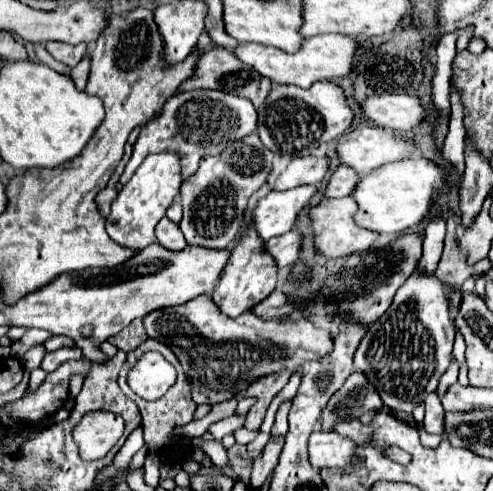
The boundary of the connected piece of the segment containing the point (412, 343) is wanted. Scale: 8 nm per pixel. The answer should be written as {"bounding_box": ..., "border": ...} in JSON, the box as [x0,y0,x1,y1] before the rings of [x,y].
{"bounding_box":[355,271,455,417],"border":[[[413,271],[413,275],[397,291],[385,315],[379,317],[379,321],[369,325],[365,337],[361,339],[355,351],[355,371],[361,371],[369,379],[369,383],[377,389],[387,409],[405,413],[403,417],[409,417],[411,411],[419,403],[423,403],[423,397],[427,397],[427,393],[437,389],[439,377],[447,371],[451,363],[451,353],[453,353],[453,337],[455,337],[455,329],[449,317],[449,301],[447,301],[443,283],[433,273]]]}

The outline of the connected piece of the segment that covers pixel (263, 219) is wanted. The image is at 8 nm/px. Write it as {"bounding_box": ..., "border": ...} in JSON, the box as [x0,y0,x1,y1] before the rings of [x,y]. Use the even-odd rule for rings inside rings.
{"bounding_box":[251,185,313,241],"border":[[[313,185],[295,187],[289,191],[269,191],[251,211],[251,225],[255,227],[257,235],[267,241],[293,229],[297,213],[301,213],[313,193]]]}

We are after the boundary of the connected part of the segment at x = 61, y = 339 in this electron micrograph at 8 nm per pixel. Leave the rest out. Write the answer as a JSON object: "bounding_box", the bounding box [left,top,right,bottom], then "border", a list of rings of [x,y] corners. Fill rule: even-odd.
{"bounding_box":[44,335,75,352],"border":[[[63,335],[53,336],[51,339],[44,342],[44,347],[47,352],[56,351],[64,346],[72,347],[74,345],[75,343],[71,338]]]}

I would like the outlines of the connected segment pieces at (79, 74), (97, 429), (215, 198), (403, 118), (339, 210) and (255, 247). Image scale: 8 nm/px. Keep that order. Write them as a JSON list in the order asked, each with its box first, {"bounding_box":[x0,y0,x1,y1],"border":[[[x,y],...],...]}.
[{"bounding_box":[71,55,91,91],"border":[[[85,55],[85,57],[79,61],[79,65],[75,65],[75,67],[71,69],[71,79],[73,79],[73,83],[75,83],[75,87],[77,87],[79,91],[83,91],[85,85],[87,85],[89,67],[91,67],[91,59]]]},{"bounding_box":[72,411,123,459],"border":[[[90,411],[74,428],[72,435],[81,457],[101,459],[123,435],[123,419],[109,411]]]},{"bounding_box":[179,133,273,249],"border":[[[255,133],[231,143],[217,157],[203,157],[197,173],[185,179],[181,185],[183,219],[179,229],[185,235],[187,245],[225,249],[231,241],[235,241],[245,223],[243,219],[251,195],[267,181],[271,173],[271,161],[273,153],[259,141]]]},{"bounding_box":[361,95,425,131],"border":[[[373,95],[361,103],[367,121],[393,131],[409,131],[425,119],[425,109],[417,97],[409,95]]]},{"bounding_box":[309,197,377,259],"border":[[[341,197],[335,201],[323,199],[317,207],[309,209],[309,219],[311,219],[311,227],[313,227],[313,237],[315,237],[315,251],[319,255],[323,255],[327,259],[337,259],[337,257],[367,251],[373,247],[377,233],[371,233],[371,231],[355,225],[353,213],[355,213],[355,201],[351,201],[351,197]]]},{"bounding_box":[213,233,277,317],"border":[[[251,233],[251,237],[243,237],[243,241],[237,241],[231,259],[219,279],[219,285],[213,291],[213,301],[219,307],[219,311],[225,313],[227,317],[239,317],[241,313],[261,303],[275,287],[277,287],[275,261],[271,261],[271,257],[263,253],[263,241],[255,241],[255,233]]]}]

